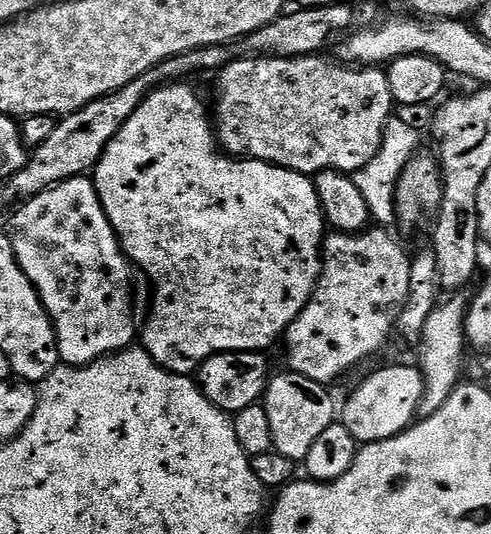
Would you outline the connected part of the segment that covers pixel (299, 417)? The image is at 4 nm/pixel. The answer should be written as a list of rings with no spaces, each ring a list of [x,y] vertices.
[[[284,372],[274,373],[265,390],[263,405],[271,423],[271,440],[273,450],[287,456],[293,462],[304,463],[307,452],[311,452],[315,439],[338,417],[338,403],[333,403],[333,394],[328,385],[315,380],[307,380],[307,376]]]

